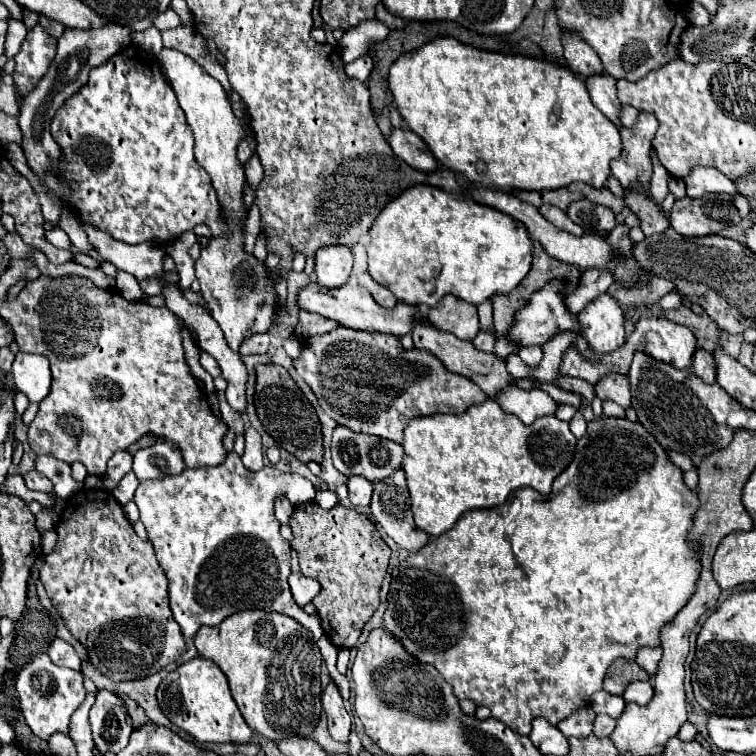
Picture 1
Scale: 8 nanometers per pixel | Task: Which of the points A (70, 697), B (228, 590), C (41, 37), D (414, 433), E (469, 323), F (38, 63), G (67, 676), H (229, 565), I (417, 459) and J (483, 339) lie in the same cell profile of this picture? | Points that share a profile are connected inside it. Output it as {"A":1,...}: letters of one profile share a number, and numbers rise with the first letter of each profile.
{"A":1,"B":2,"C":3,"D":4,"E":5,"F":3,"G":1,"H":2,"I":4,"J":6}

